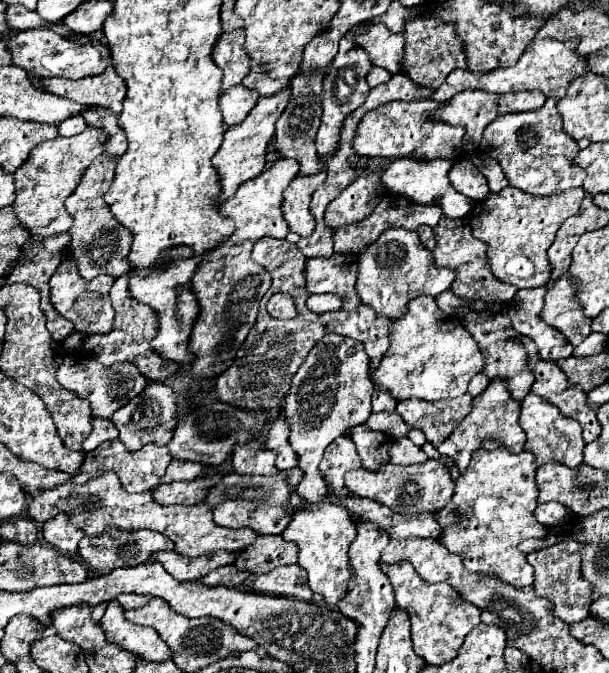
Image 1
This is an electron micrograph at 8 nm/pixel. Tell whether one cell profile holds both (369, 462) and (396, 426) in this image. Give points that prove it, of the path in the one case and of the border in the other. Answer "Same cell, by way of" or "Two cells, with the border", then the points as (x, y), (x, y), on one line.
Two cells, with the border (365, 424), (370, 430), (389, 434), (391, 437), (395, 437), (395, 439)

